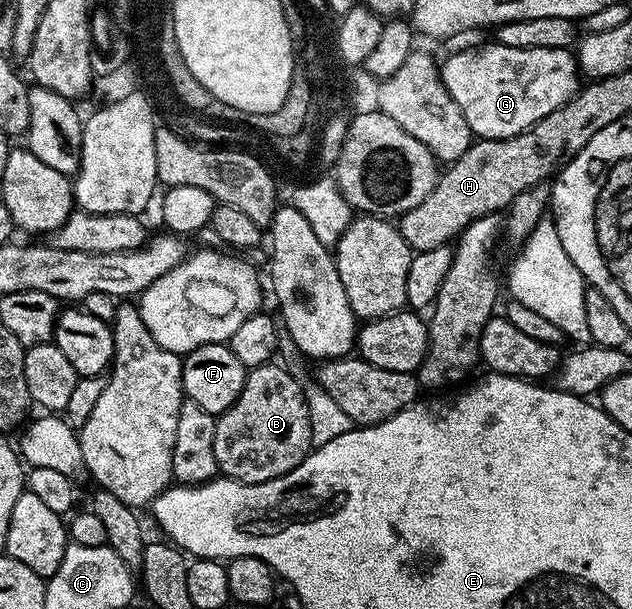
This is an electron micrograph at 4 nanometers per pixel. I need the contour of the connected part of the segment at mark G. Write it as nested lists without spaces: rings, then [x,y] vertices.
[[[489,43],[477,49],[460,49],[440,65],[440,78],[466,115],[470,131],[480,139],[506,139],[529,129],[538,119],[562,107],[582,88],[575,56],[566,49],[506,47]]]

